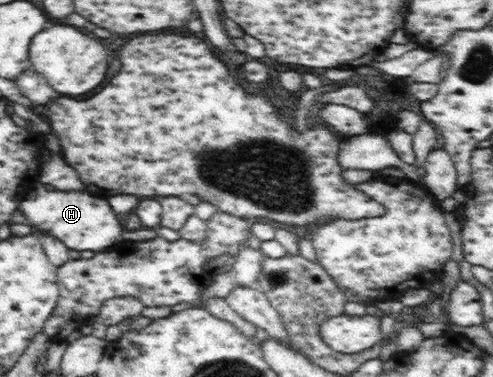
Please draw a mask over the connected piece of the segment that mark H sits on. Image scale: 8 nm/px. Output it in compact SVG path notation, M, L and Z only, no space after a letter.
M37 181L23 194L19 208L33 228L53 234L71 250L89 250L99 253L121 242L121 236L123 236L117 214L111 210L109 202L103 198L89 196L87 192L63 192L63 190L51 192L51 190L45 190Z

